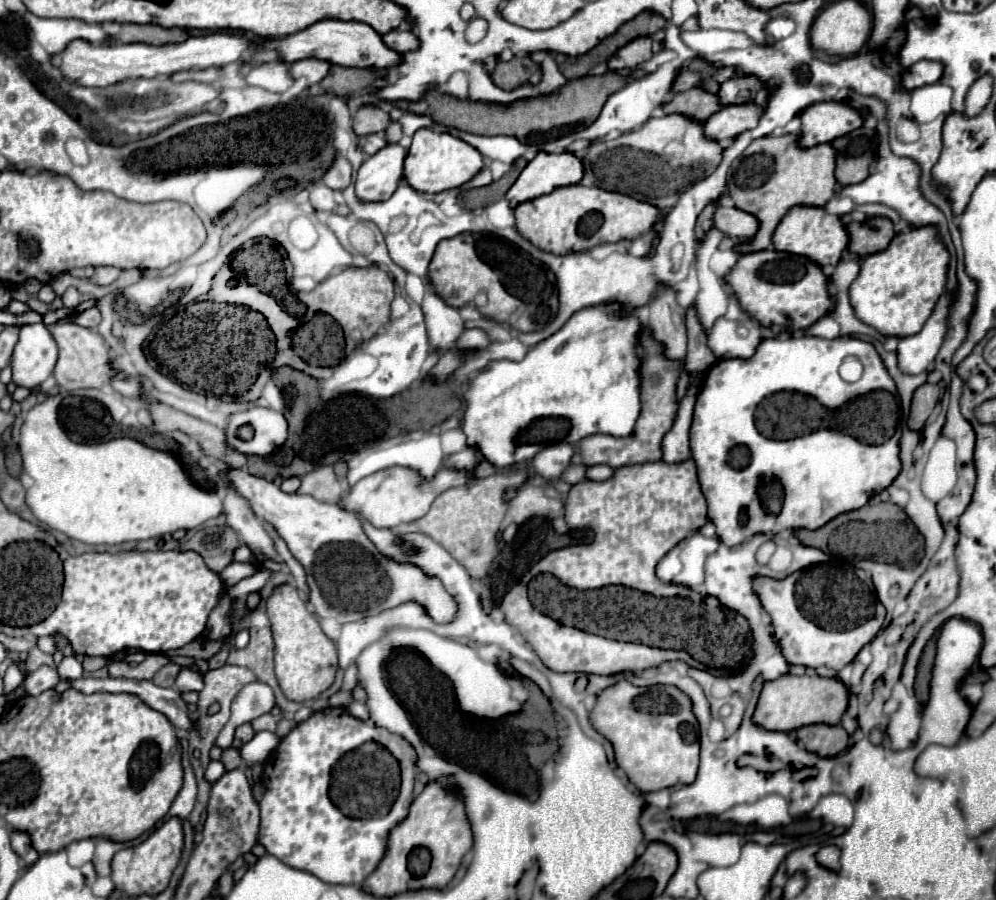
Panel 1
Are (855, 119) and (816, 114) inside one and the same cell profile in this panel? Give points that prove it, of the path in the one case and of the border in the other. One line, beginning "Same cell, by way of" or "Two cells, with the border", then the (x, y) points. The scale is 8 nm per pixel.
Same cell, by way of (851, 116)

